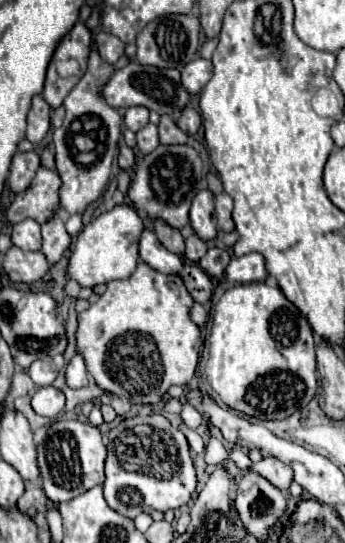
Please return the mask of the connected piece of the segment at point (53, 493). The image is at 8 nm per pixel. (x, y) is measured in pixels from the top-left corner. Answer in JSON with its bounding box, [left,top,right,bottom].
[38,419,108,503]

